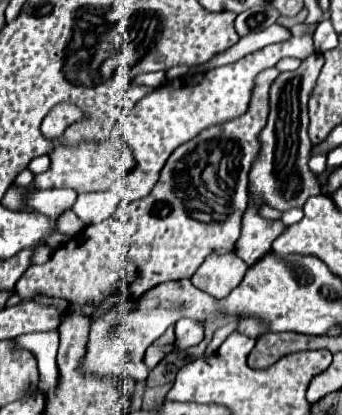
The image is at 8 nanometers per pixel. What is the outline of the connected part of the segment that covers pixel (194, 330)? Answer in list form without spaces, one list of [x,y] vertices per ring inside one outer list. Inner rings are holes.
[[[182,319],[176,323],[176,347],[188,349],[202,341],[204,337],[204,325],[198,325],[198,321]]]

